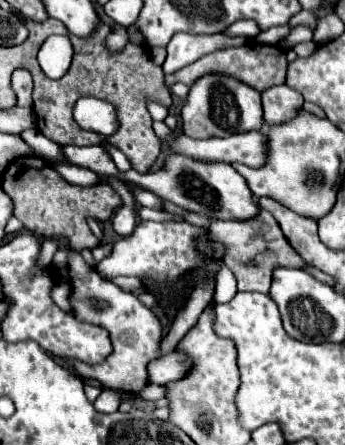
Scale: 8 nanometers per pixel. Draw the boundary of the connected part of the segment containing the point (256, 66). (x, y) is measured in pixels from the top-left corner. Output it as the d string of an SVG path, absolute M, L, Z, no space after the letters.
M247 43L243 47L235 47L235 49L225 49L225 51L215 51L209 53L205 57L201 57L199 61L179 69L173 75L165 75L165 84L170 87L177 81L185 83L185 85L193 85L193 81L201 79L203 75L211 75L211 73L221 73L221 75L229 75L245 85L251 85L257 91L265 91L271 89L275 85L281 85L285 81L285 71L287 71L287 59L285 59L285 51L281 47L275 45L261 45L261 43Z

